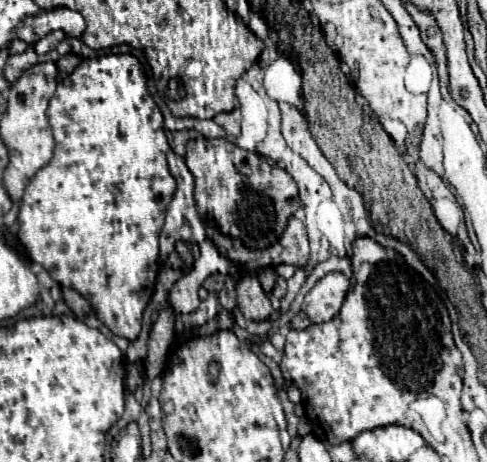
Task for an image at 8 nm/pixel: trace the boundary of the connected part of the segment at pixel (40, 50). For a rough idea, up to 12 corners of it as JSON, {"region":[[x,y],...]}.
{"region":[[62,30],[50,32],[42,37],[34,49],[38,55],[48,53],[56,43],[66,38]]}

